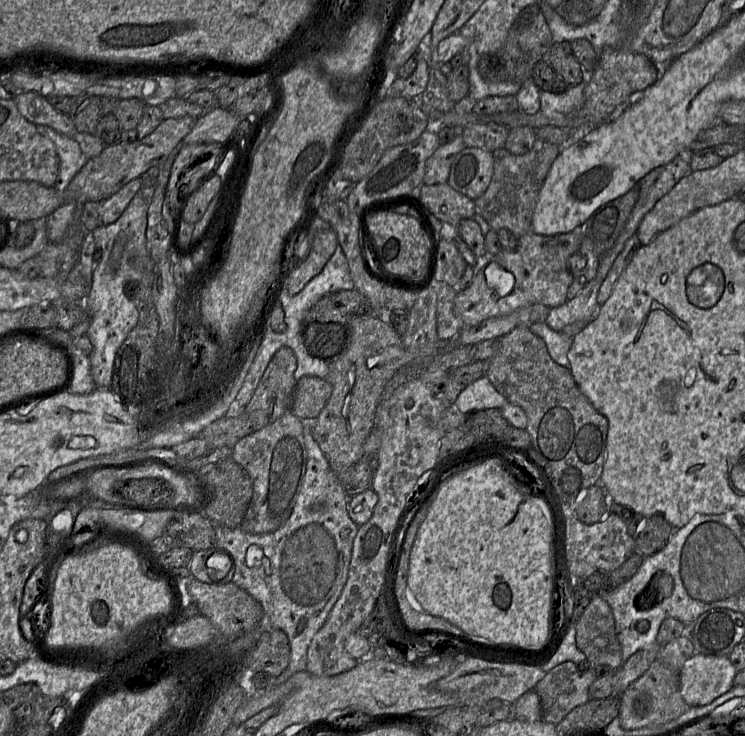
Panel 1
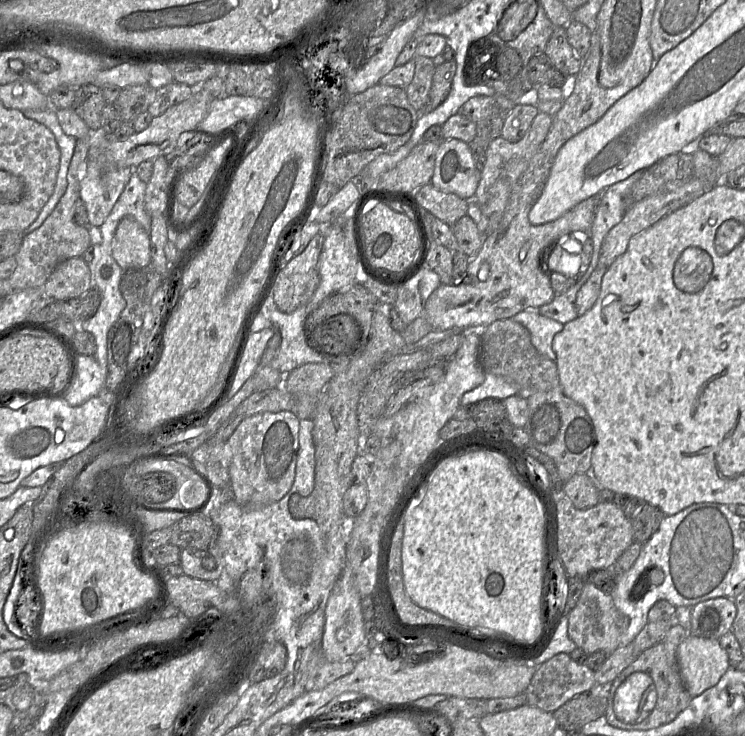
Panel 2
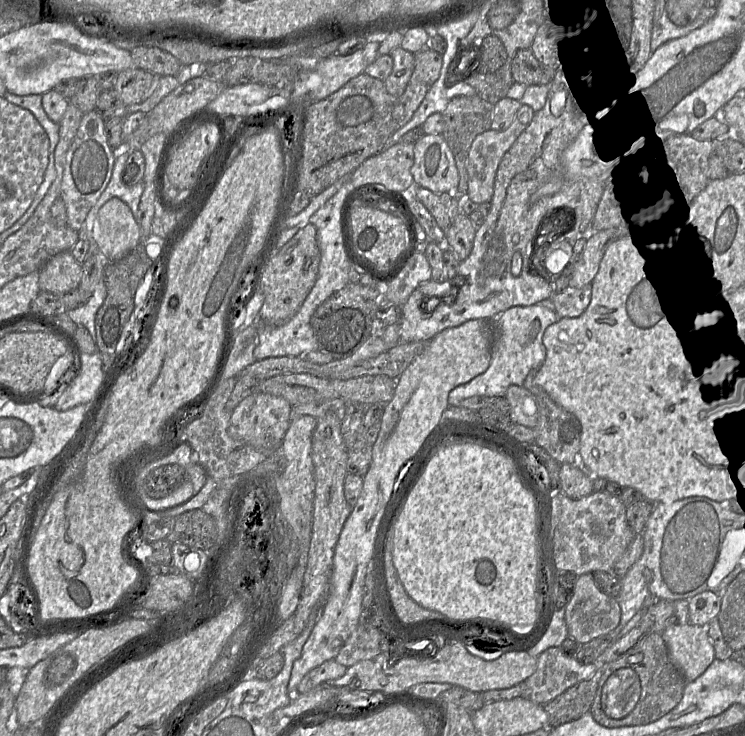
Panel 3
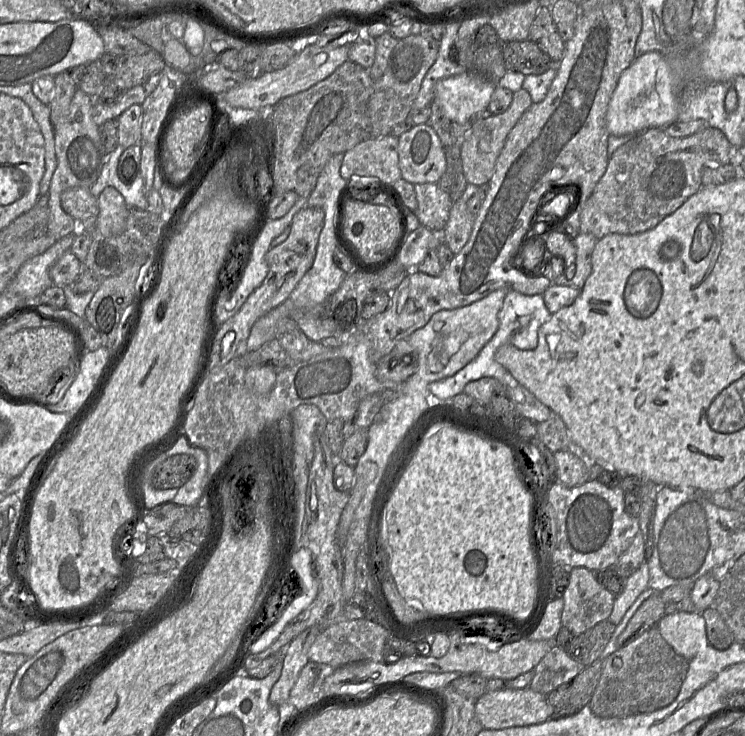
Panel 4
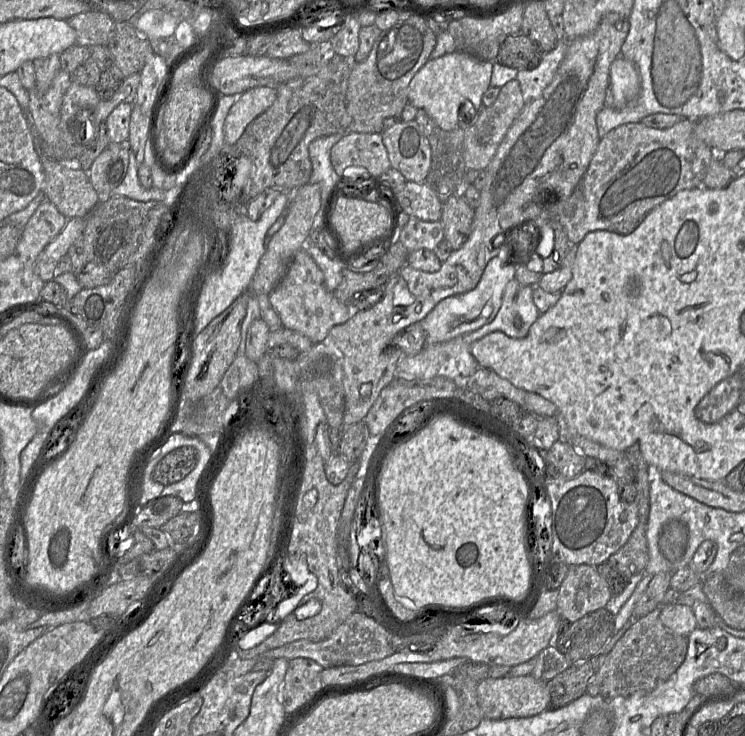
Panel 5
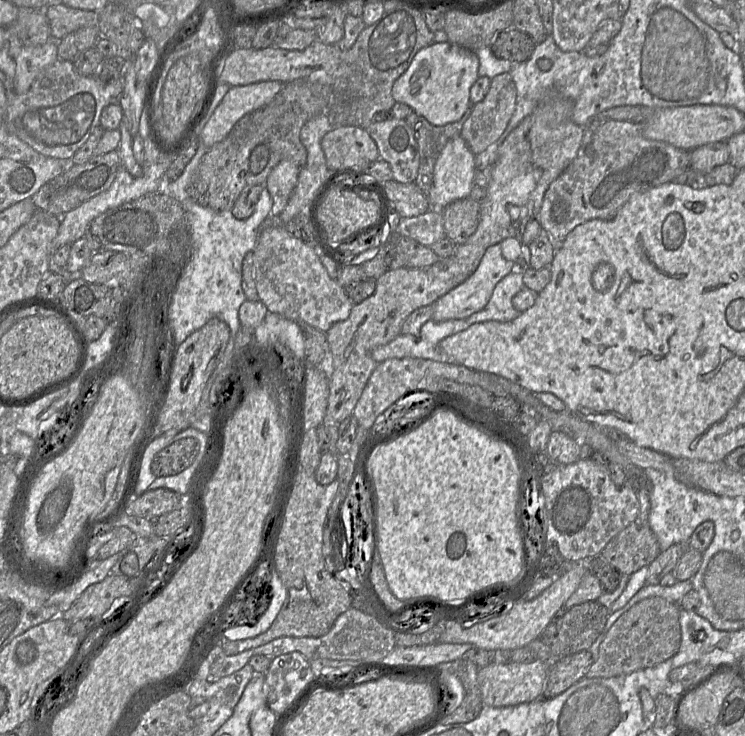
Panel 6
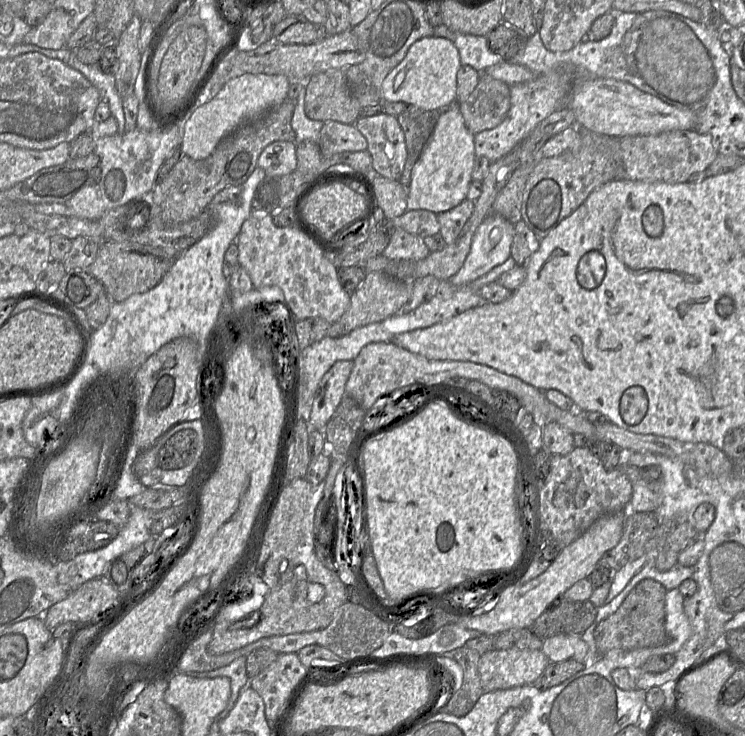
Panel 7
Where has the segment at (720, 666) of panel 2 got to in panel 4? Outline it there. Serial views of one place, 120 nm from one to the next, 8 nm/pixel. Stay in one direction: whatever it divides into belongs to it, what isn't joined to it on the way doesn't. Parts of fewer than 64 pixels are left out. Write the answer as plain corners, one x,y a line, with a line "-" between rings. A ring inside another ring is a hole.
700,612
665,614
657,627
667,643
688,661
709,645
706,622

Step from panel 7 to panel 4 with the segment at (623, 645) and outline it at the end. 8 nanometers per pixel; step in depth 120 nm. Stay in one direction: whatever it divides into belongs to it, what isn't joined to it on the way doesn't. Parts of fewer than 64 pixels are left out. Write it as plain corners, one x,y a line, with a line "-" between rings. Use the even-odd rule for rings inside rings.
657,626
652,627
603,660
603,670
589,706
595,715
602,718
627,717
665,708
671,705
678,697
688,668
689,661
679,655
667,643

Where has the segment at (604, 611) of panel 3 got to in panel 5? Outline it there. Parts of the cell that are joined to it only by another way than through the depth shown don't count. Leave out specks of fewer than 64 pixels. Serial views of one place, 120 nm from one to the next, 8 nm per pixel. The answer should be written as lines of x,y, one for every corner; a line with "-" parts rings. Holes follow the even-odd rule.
571,565
558,595
557,612
561,619
573,623
586,614
605,608
612,597
605,580
591,565

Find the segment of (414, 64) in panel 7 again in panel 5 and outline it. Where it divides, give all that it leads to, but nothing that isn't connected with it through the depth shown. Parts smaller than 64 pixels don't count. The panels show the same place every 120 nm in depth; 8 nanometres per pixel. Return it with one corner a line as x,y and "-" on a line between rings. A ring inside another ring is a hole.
459,50
429,59
410,81
408,103
423,109
442,130
454,130
461,125
461,113
469,112
473,117
483,107
482,96
491,85
492,63

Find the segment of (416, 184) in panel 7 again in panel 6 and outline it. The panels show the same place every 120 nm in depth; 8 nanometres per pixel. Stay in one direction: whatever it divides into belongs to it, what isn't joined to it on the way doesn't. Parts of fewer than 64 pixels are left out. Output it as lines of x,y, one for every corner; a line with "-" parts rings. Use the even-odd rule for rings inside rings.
461,135
446,142
435,162
433,184
427,194
432,209
441,211
456,200
469,198
475,157

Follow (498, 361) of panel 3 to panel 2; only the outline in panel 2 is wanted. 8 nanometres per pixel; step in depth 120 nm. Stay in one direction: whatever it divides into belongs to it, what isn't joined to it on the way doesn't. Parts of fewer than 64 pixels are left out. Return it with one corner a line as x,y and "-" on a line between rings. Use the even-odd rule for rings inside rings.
539,309
523,310
512,319
522,324
529,331
531,342
540,354
556,361
552,342
554,336
563,330
564,324
543,316
-
485,373
484,381
478,387
466,392
460,401
461,406
470,406
484,399
505,400
517,395
518,388
509,381
492,373

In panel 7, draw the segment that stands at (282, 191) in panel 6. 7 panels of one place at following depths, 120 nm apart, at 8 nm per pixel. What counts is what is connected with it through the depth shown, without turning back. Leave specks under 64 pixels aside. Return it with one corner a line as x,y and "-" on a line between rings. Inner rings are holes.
275,141
269,144
259,156
258,167
262,168
267,176
284,176
297,169
296,143
290,141

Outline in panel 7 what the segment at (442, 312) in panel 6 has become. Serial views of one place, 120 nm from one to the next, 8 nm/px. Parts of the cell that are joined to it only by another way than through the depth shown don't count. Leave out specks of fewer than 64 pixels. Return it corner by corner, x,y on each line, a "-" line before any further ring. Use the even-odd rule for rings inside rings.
490,213
477,228
462,268
450,282
463,287
486,275
511,257
514,224
501,215

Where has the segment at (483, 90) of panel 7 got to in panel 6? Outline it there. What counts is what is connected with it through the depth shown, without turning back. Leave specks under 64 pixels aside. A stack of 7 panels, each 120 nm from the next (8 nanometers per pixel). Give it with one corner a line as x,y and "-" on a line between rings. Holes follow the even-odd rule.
502,73
491,79
490,89
484,99
470,108
462,116
461,137
467,146
478,155
503,135
516,107
516,87
509,73

